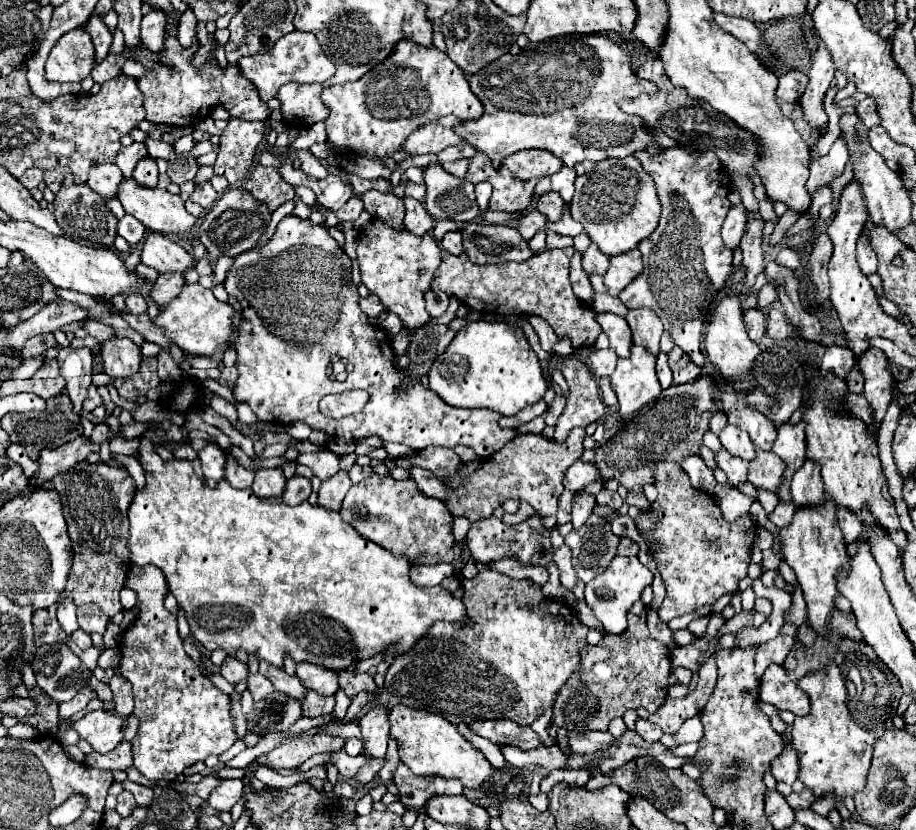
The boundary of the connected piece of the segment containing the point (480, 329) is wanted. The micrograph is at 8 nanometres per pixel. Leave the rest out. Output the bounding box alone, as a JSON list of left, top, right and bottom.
[429,320,549,416]

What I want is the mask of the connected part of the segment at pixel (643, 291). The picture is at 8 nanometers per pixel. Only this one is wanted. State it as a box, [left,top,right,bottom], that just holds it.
[619,146,733,368]

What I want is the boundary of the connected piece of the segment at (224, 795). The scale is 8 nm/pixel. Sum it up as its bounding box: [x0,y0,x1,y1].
[209,780,243,810]

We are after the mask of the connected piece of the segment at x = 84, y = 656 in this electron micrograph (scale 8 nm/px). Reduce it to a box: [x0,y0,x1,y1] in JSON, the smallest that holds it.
[65,640,100,671]

